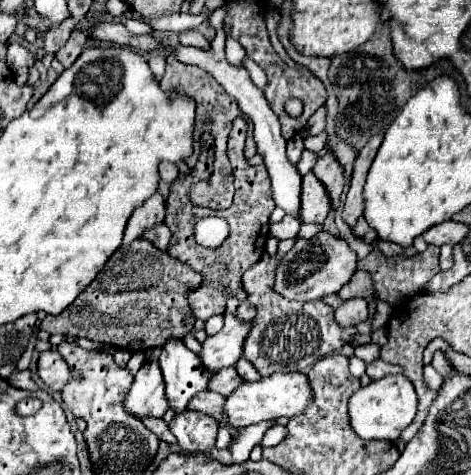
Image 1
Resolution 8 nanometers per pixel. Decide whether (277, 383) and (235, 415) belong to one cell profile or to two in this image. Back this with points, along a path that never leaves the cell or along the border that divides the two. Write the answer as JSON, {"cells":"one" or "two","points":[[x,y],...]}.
{"cells":"one","points":[[251,398],[244,412]]}

